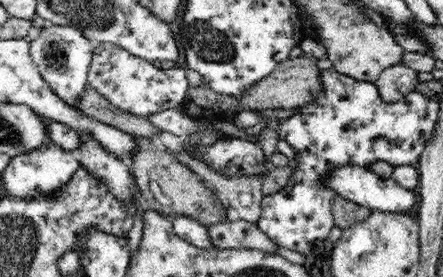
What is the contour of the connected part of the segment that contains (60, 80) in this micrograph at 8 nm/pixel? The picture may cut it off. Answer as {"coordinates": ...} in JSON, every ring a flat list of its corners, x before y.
{"coordinates":[[47,24,47,27,34,32,32,40,28,41,31,47,30,55,40,76,52,88,56,95,60,96,71,107,78,106,82,99,84,87,89,85,87,73,91,67,92,55,96,43,84,36,84,32,74,27]]}

